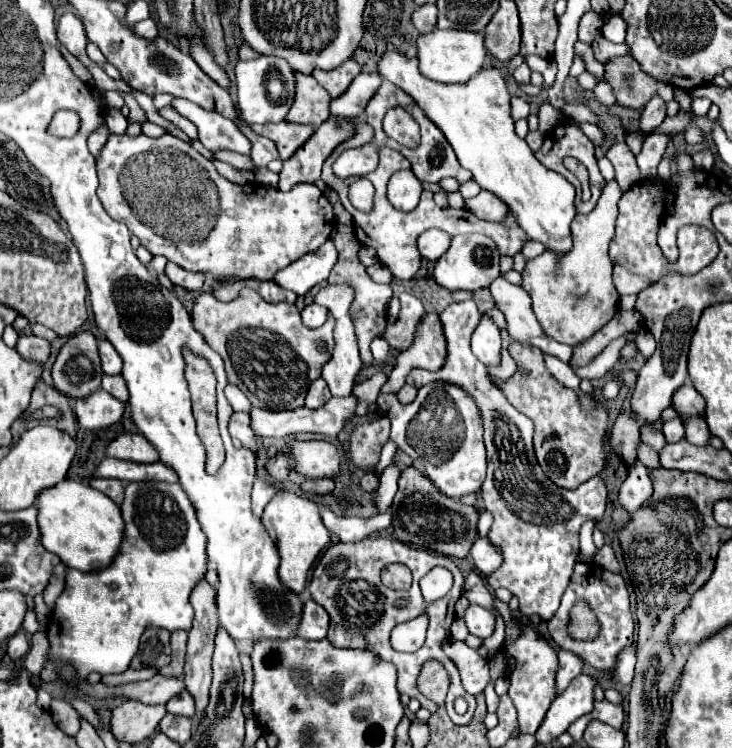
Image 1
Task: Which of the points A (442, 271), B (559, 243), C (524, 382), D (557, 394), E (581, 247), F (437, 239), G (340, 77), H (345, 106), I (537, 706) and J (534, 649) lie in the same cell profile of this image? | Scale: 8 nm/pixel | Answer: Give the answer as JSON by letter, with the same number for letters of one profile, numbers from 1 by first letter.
{"A":1,"B":2,"C":3,"D":3,"E":4,"F":5,"G":6,"H":7,"I":8,"J":8}

